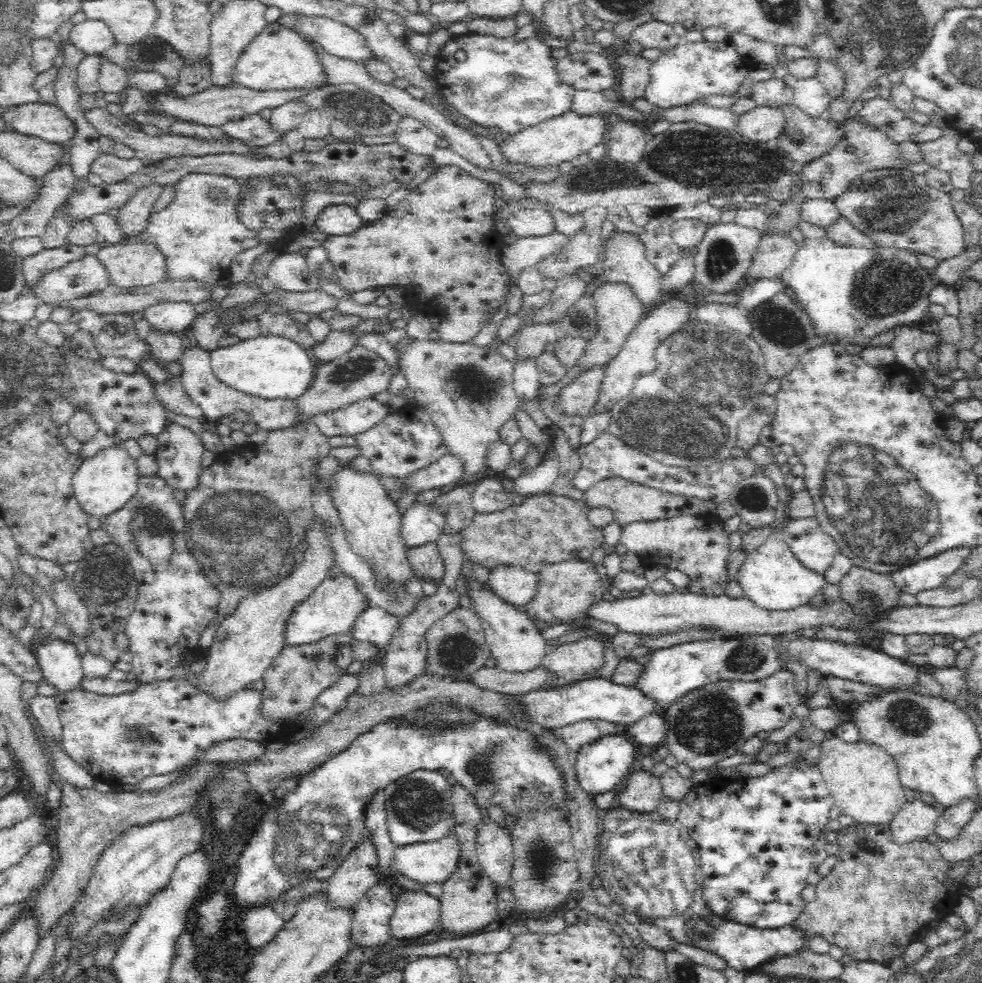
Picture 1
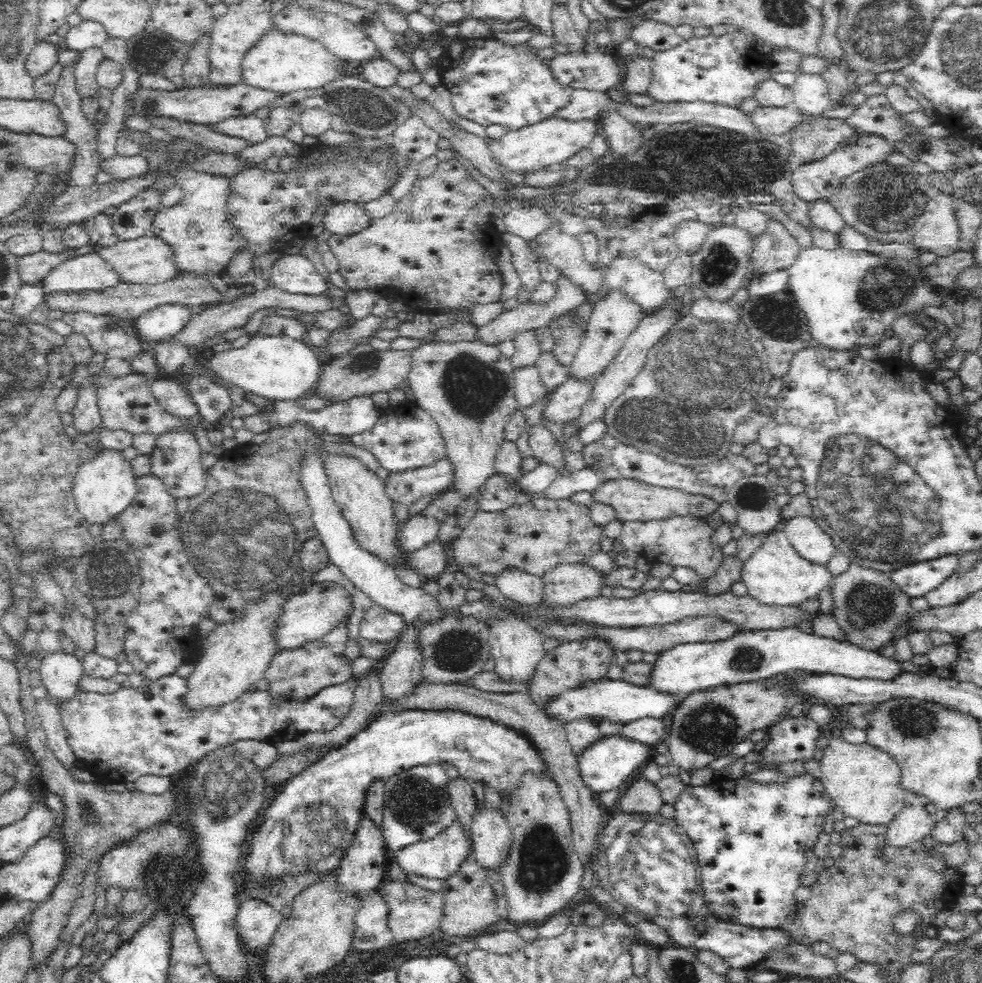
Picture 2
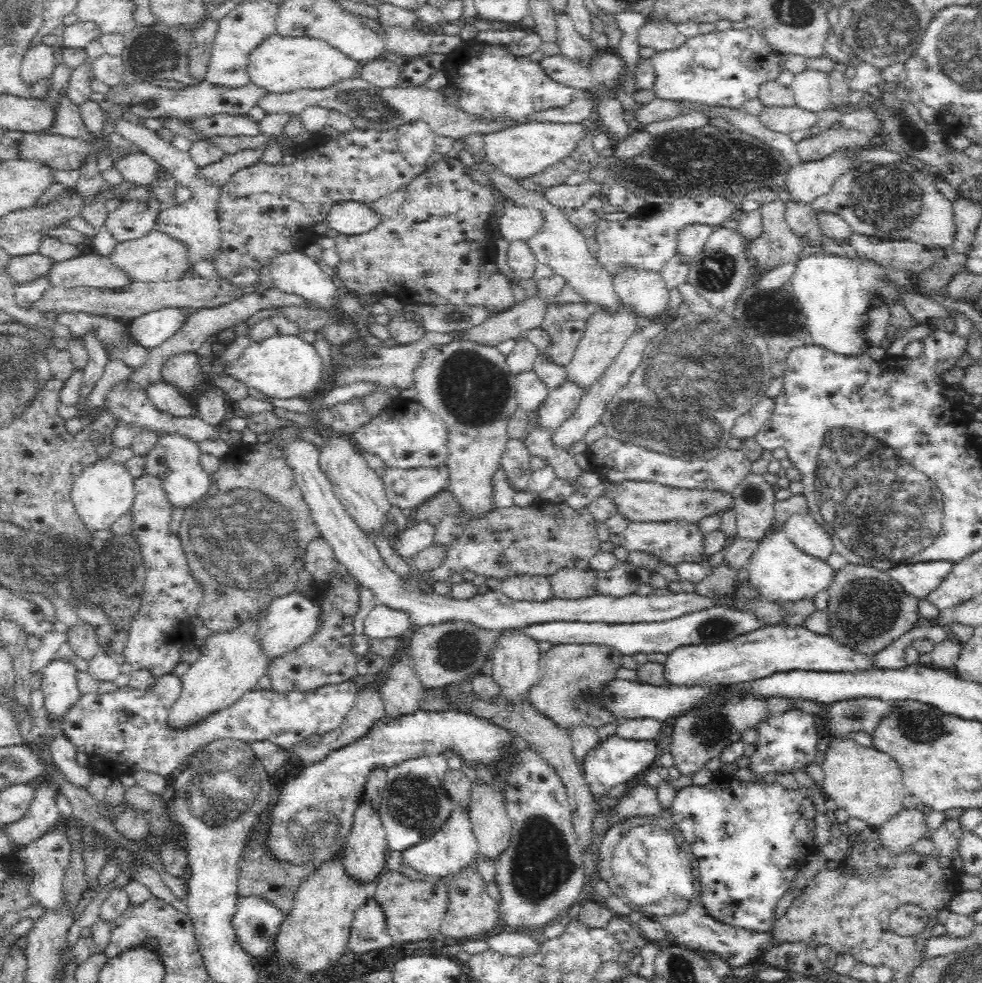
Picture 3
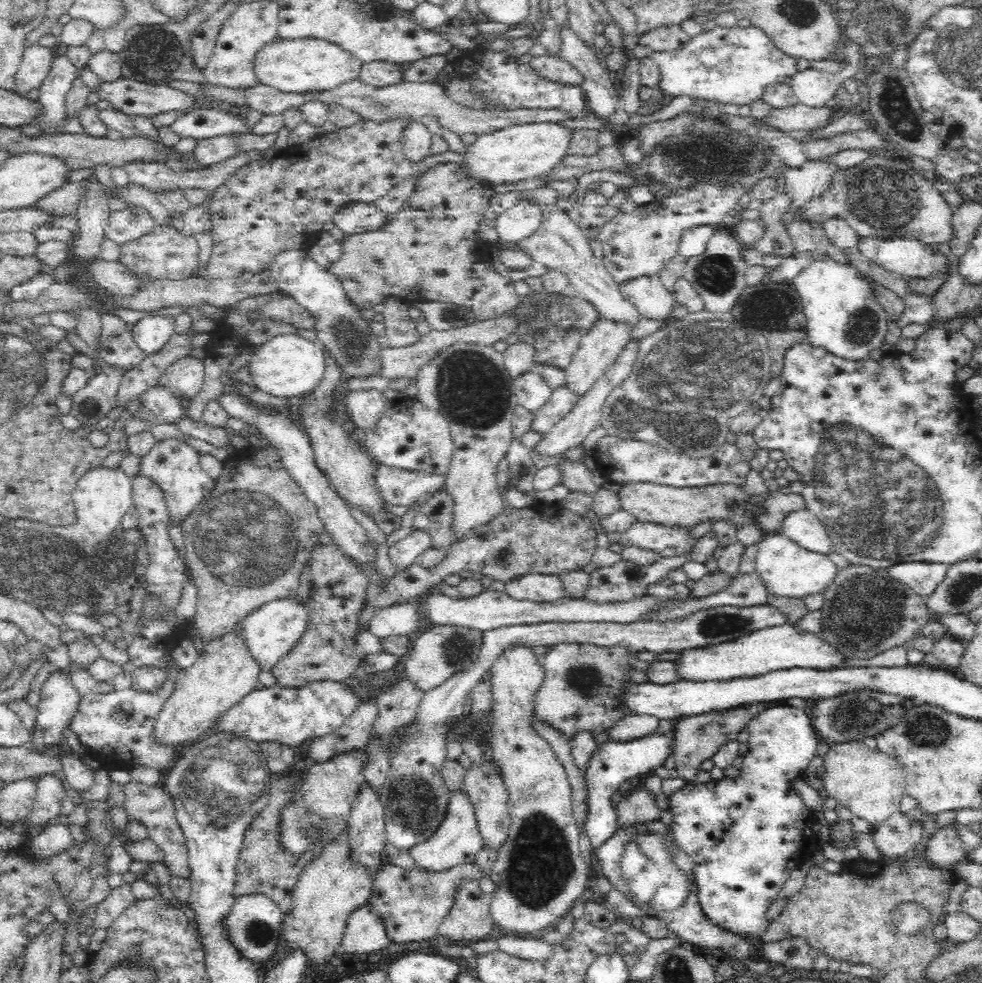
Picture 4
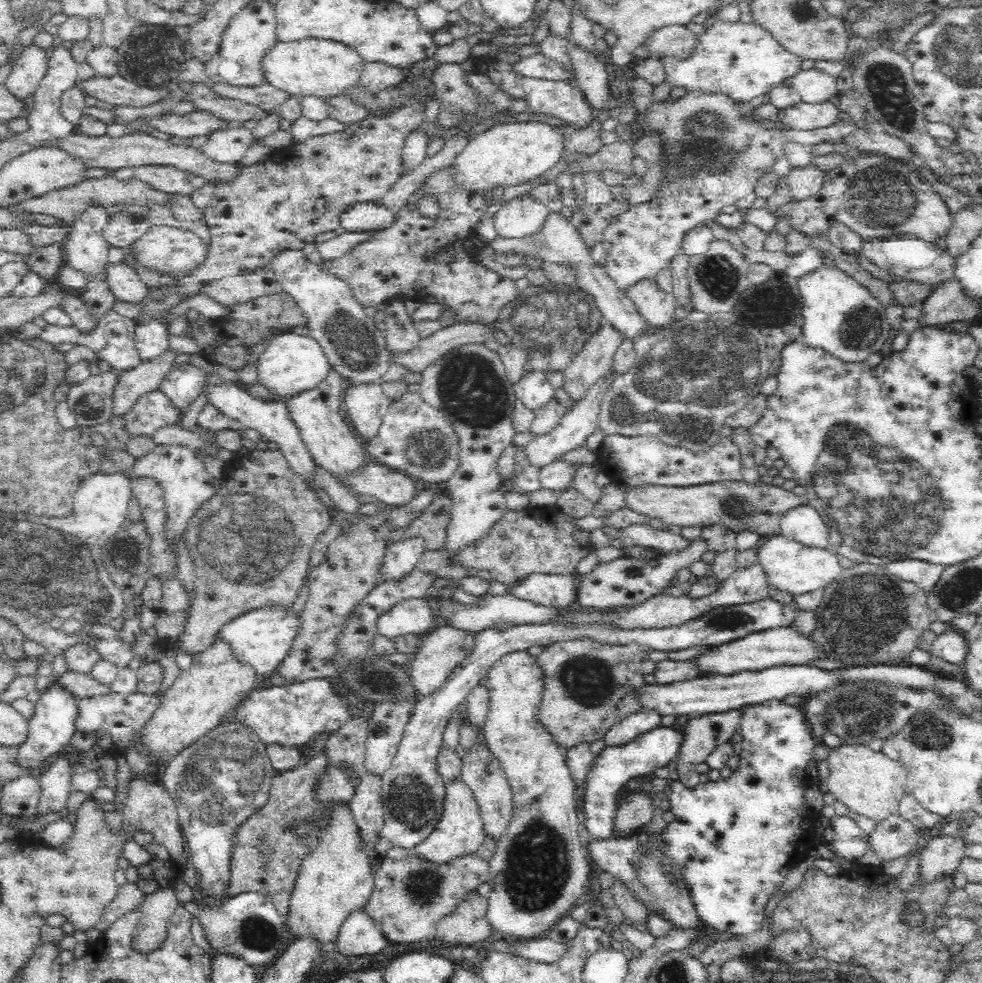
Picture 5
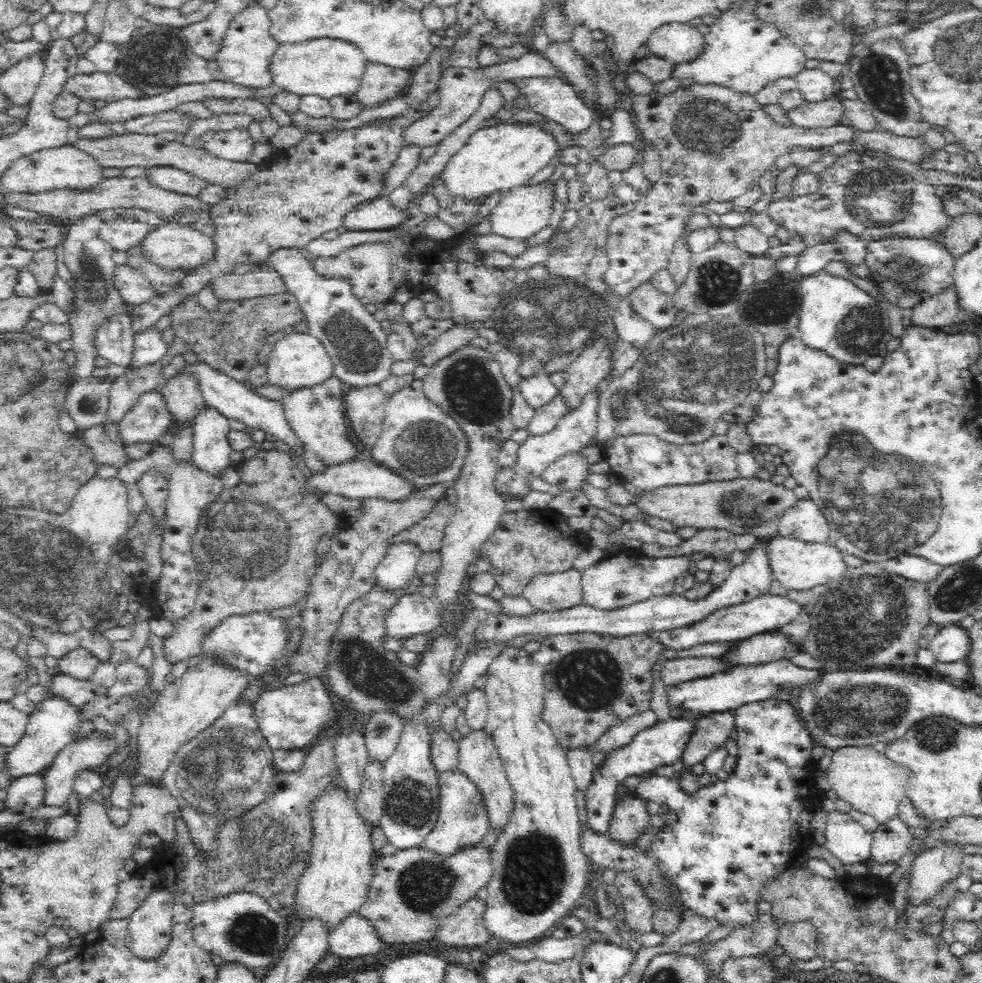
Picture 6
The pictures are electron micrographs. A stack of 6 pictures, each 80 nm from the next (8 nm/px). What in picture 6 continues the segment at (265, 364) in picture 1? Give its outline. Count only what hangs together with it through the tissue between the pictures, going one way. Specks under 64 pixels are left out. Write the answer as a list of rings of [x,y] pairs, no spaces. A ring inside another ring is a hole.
[[[294,332],[278,341],[266,363],[267,376],[272,385],[279,385],[285,393],[300,388],[311,388],[316,384],[323,384],[335,375],[334,363],[322,345],[322,341],[308,332]]]

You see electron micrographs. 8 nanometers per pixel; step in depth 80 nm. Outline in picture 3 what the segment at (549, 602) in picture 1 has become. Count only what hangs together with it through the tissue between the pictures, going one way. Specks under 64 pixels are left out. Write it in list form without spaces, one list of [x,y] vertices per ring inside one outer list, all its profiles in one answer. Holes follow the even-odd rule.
[[[562,569],[551,576],[553,591],[558,598],[576,600],[593,596],[595,571],[588,569]]]

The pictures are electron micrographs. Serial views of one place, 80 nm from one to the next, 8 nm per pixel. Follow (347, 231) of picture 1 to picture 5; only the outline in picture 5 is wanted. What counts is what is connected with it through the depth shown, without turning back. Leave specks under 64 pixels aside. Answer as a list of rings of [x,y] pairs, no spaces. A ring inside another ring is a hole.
[[[383,201],[356,203],[341,214],[341,226],[350,232],[381,231],[398,220],[398,213]]]

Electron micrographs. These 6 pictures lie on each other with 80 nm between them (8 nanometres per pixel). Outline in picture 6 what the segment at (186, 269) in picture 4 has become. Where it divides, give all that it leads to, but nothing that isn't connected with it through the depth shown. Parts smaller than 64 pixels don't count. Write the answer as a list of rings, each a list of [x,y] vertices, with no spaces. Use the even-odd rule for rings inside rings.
[[[159,222],[144,238],[146,256],[164,268],[187,271],[204,266],[216,258],[217,244],[213,237],[195,231],[180,222]]]

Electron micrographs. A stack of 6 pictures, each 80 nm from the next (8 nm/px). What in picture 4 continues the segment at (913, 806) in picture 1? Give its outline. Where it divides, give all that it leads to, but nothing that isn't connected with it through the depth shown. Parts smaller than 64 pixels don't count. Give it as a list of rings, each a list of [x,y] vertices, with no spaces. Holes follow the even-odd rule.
[[[900,811],[874,827],[871,833],[874,845],[882,859],[891,861],[898,860],[908,851],[914,850],[923,833],[918,817],[911,819],[911,814]]]

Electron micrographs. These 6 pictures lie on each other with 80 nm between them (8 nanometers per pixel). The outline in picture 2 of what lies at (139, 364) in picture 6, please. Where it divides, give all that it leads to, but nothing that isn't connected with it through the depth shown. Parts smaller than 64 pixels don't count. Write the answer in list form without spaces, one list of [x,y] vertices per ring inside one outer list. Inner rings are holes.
[[[167,304],[143,312],[138,319],[132,320],[132,324],[140,343],[145,348],[153,349],[174,337],[190,318],[189,307]]]

